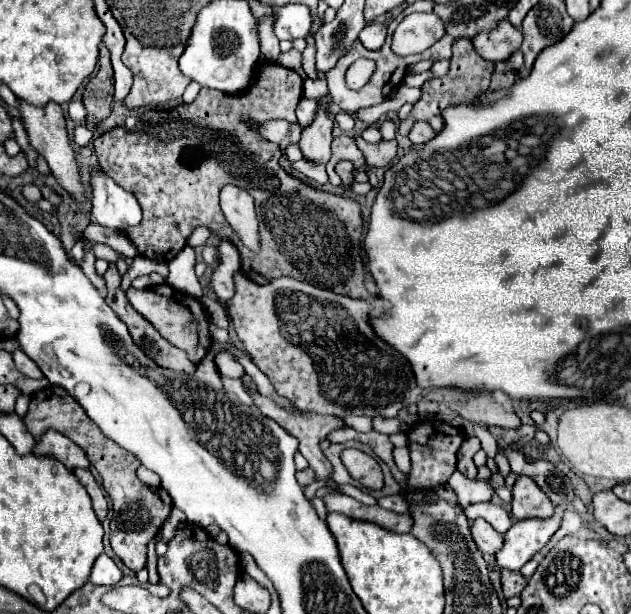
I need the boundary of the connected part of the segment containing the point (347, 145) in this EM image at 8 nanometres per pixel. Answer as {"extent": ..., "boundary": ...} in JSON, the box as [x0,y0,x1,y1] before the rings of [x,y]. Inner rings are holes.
{"extent":[326,134,366,186],"boundary":[[[342,134],[342,136],[336,136],[336,138],[332,140],[332,158],[330,158],[330,162],[326,164],[330,182],[332,182],[334,186],[340,186],[340,184],[342,184],[340,178],[338,178],[338,174],[334,172],[334,166],[336,166],[336,162],[340,162],[340,160],[350,160],[356,170],[366,166],[364,154],[362,154],[362,152],[358,150],[358,146],[354,144],[354,138],[344,136],[344,134]]]}

